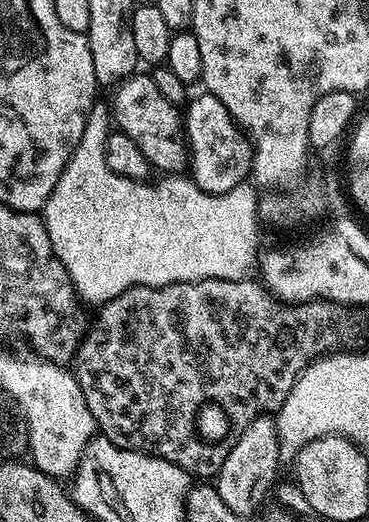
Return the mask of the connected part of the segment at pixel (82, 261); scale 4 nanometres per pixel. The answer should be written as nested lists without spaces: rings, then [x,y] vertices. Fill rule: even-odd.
[[[91,119],[83,127],[83,135],[67,167],[63,167],[63,175],[59,175],[59,183],[55,183],[55,191],[51,191],[43,210],[53,256],[67,267],[67,275],[71,275],[71,283],[82,302],[100,307],[136,285],[160,287],[203,279],[241,281],[245,261],[249,261],[249,249],[253,249],[253,245],[261,249],[263,245],[263,237],[257,234],[258,190],[246,183],[231,187],[231,191],[208,193],[200,189],[189,175],[165,175],[158,185],[115,175],[115,171],[107,167],[105,141],[111,125],[105,121]]]

